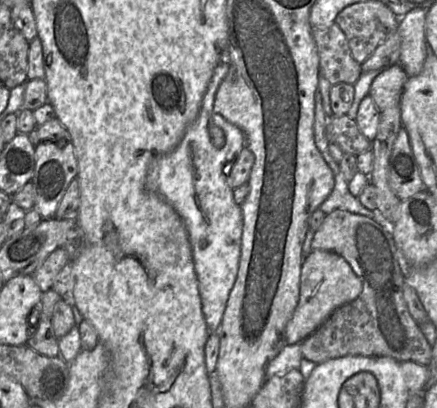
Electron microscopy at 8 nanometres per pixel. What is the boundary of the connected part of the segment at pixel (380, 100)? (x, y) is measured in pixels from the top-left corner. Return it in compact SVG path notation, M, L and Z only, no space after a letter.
M395 64L382 70L372 81L369 95L379 112L400 106L403 89L408 78L403 68Z

